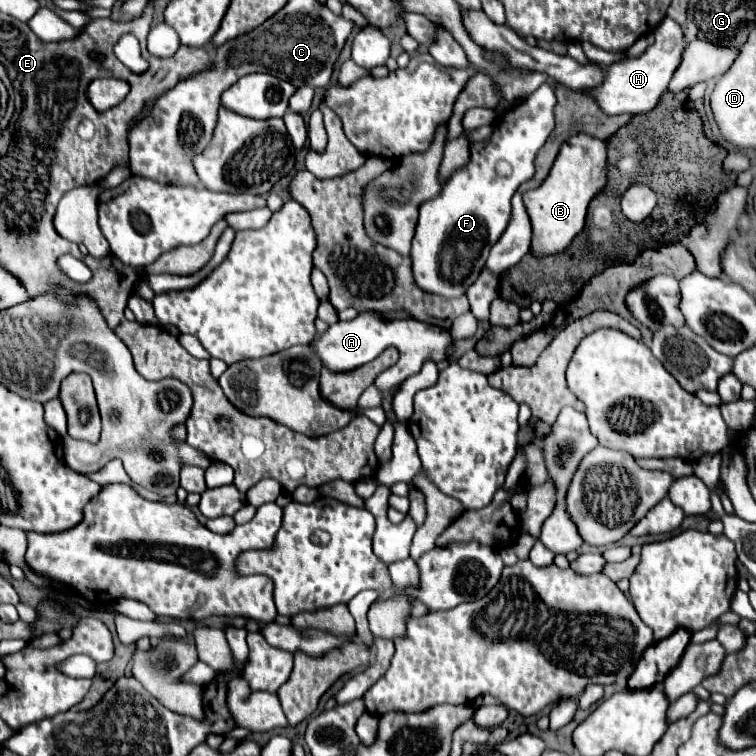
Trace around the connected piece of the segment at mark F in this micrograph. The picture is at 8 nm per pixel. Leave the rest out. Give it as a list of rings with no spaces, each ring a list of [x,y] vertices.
[[[550,83],[540,85],[520,107],[506,111],[488,139],[470,143],[470,159],[442,185],[438,197],[422,203],[412,241],[412,269],[416,283],[442,297],[458,297],[476,281],[488,251],[510,221],[510,199],[534,175],[534,157],[554,129],[556,95]]]

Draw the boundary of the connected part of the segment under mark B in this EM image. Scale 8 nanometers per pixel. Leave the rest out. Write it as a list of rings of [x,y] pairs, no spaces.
[[[572,135],[568,141],[558,151],[556,163],[552,165],[552,171],[544,179],[544,183],[532,191],[524,193],[524,205],[528,209],[530,221],[532,221],[532,251],[536,257],[540,255],[552,255],[558,251],[564,251],[572,239],[584,229],[584,219],[586,219],[586,209],[590,201],[600,195],[606,187],[606,141],[602,139],[592,139],[592,135]]]

